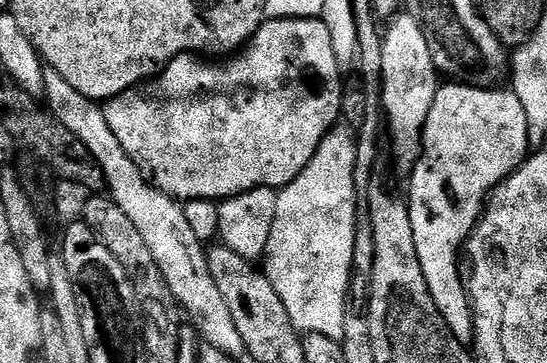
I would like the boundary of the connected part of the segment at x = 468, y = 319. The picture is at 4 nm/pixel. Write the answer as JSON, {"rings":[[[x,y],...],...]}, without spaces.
{"rings":[[[445,82],[438,87],[431,114],[427,114],[421,157],[413,168],[413,175],[407,180],[407,203],[419,266],[423,266],[423,278],[427,278],[431,298],[435,298],[435,306],[439,306],[439,314],[443,314],[443,322],[447,322],[451,334],[455,334],[455,338],[466,346],[472,345],[475,340],[475,313],[466,281],[465,284],[461,281],[457,259],[463,256],[463,249],[481,219],[493,189],[513,175],[525,163],[530,152],[527,114],[523,110],[523,102],[519,102],[512,90],[472,88],[470,84],[456,82]]]}

